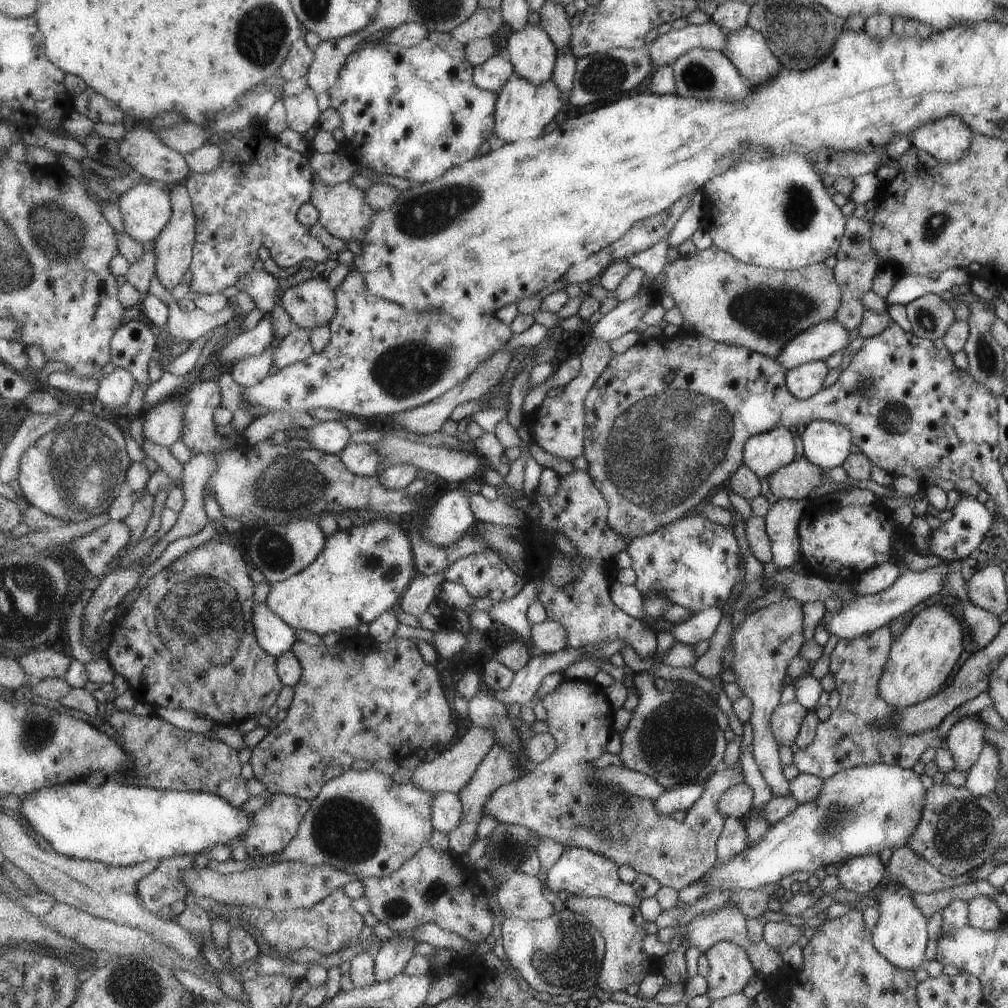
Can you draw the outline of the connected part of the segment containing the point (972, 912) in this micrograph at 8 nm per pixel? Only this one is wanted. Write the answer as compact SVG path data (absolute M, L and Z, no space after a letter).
M975 895L967 902L968 925L984 931L997 930L1003 924L1004 914L987 895Z

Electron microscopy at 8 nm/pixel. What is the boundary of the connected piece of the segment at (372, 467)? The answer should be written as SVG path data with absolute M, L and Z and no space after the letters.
M349 443L341 452L343 462L356 475L373 476L379 466L380 454L373 443Z

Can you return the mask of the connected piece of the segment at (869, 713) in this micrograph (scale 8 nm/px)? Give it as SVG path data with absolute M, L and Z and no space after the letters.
M885 624L869 634L836 642L828 656L828 673L833 676L840 699L828 718L816 726L813 742L806 749L794 749L792 763L799 773L812 774L825 780L839 771L873 763L911 769L927 748L937 750L945 744L945 739L941 741L937 737L936 728L911 736L894 732L895 708L888 705L878 692L878 682L889 660L894 639Z

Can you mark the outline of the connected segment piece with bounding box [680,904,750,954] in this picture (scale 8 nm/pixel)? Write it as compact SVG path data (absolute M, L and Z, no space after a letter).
M728 904L725 905L721 910L714 912L710 915L703 915L702 917L697 917L693 922L690 922L687 927L685 927L686 933L680 935L681 942L687 940L689 943L687 946L695 946L705 954L712 946L723 941L731 941L732 943L741 945L745 948L750 944L747 939L745 930L745 918L741 909L738 906Z

